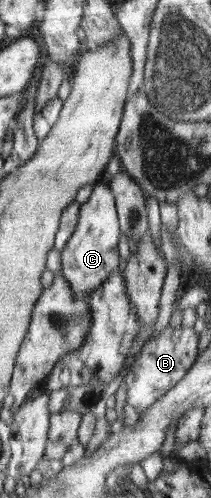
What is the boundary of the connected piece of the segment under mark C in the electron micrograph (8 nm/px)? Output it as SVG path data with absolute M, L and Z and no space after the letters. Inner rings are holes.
M95 183L91 196L79 207L79 220L74 234L61 251L62 270L59 273L68 280L74 299L90 295L100 288L114 272L118 272L122 264L118 250L120 233L114 194L108 185Z

